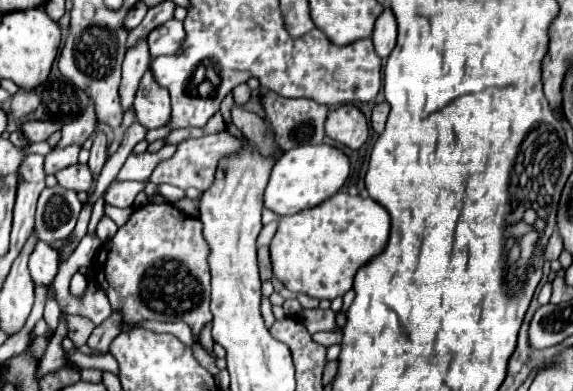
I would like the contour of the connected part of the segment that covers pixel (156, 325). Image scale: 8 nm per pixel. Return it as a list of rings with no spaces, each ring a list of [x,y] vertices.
[[[143,321],[143,323],[135,323],[135,327],[143,327],[143,329],[149,329],[149,331],[153,329],[155,333],[173,333],[185,345],[193,345],[191,327],[184,321]]]

